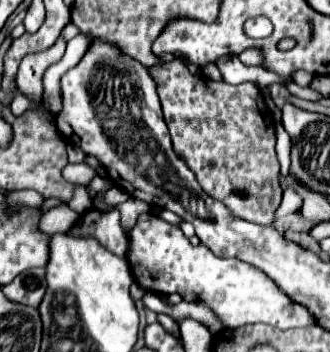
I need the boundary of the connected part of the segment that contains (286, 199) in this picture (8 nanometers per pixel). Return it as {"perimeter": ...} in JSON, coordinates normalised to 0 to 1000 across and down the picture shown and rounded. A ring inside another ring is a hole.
{"perimeter":[[[870,534],[867,540],[861,540],[852,571],[855,577],[845,582],[839,599],[833,599],[836,625],[858,614],[891,605],[918,582],[918,568],[912,557],[885,534]]]}

